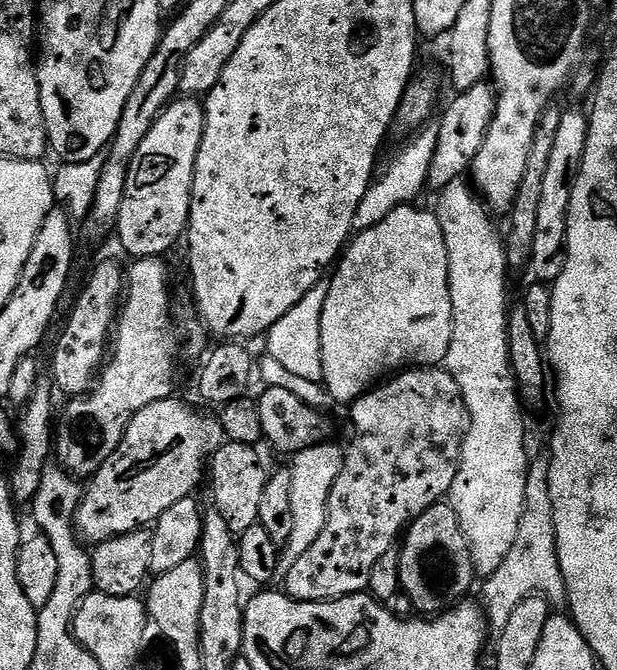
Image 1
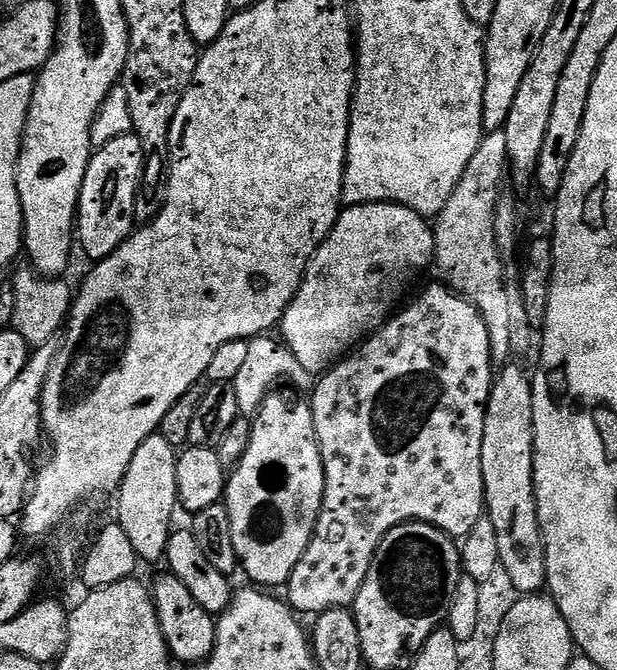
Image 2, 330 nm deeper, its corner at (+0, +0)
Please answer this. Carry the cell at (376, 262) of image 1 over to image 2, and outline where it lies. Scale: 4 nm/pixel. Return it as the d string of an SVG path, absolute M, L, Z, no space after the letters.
M353 204L345 207L341 211L340 217L337 218L336 224L330 230L330 234L322 242L322 246L318 246L318 250L312 255L312 260L308 264L308 269L304 272L304 280L300 284L300 289L296 292L296 296L290 302L290 306L284 312L284 318L278 325L279 335L282 337L283 343L292 352L294 358L298 360L302 366L302 370L306 370L313 378L319 377L328 371L334 364L339 364L345 356L349 355L361 342L368 339L372 333L377 332L387 320L397 311L400 299L408 292L408 287L423 274L427 268L433 267L436 258L436 233L433 225L429 223L423 216L419 216L414 210L410 210L401 204Z

